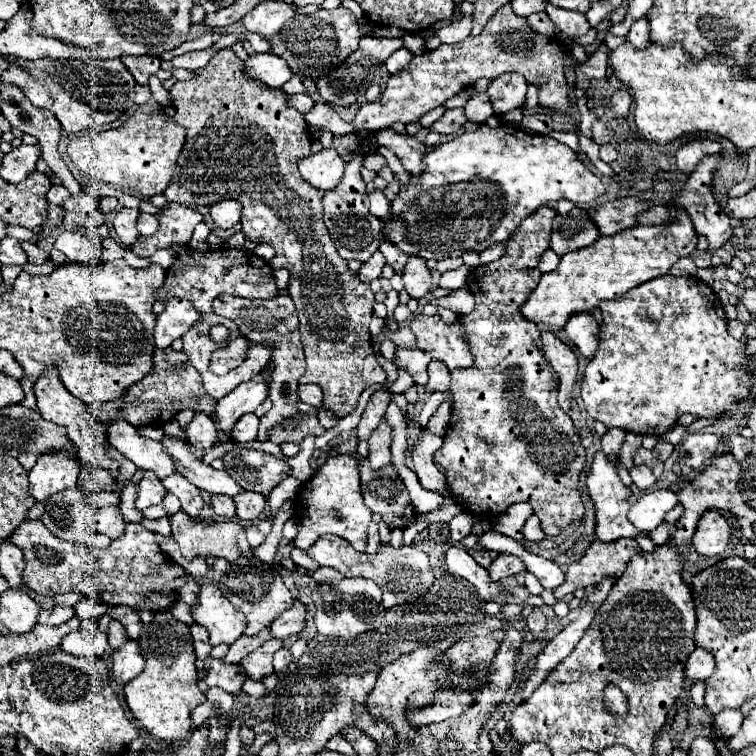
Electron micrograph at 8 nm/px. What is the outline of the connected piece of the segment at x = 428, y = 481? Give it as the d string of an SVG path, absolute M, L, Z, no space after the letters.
M422 428L420 436L412 444L412 462L414 462L414 472L426 490L450 496L446 488L446 478L434 464L434 454L442 448L442 444L444 444L442 436Z

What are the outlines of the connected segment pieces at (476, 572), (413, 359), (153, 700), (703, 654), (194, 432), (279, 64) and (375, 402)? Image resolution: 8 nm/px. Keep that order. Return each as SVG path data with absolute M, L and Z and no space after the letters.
M450 546L448 554L446 554L446 564L448 564L450 572L454 572L454 574L466 578L468 582L472 582L476 586L478 594L484 600L490 600L494 596L500 596L498 584L496 582L490 582L488 570L482 568L480 564L476 564L476 560L466 550L460 550L456 546Z
M398 348L396 360L398 360L398 364L414 378L414 382L416 382L418 386L424 386L424 384L428 382L428 372L426 372L426 368L428 368L428 364L430 364L430 360L432 360L428 354L424 354L424 352L418 350L418 348Z
M156 612L154 620L150 624L142 626L142 634L136 640L140 644L140 650L144 650L146 664L144 664L144 670L124 686L124 696L126 696L128 708L132 710L134 718L158 740L174 742L174 740L184 738L190 732L192 710L204 702L204 692L198 688L198 676L196 676L198 670L194 664L196 652L194 652L194 644L190 640L192 640L192 636L190 636L188 624L176 620L172 616L172 612Z
M696 648L688 656L688 660L684 664L684 672L686 672L686 678L688 678L690 684L704 682L714 672L714 658L712 658L712 654L708 650L704 650L704 648Z
M202 412L194 414L194 420L186 426L186 442L196 448L212 448L218 440L216 424L210 416L204 416Z
M252 54L244 62L244 72L250 80L260 80L270 88L280 88L294 74L288 64L274 54Z
M376 390L372 394L372 398L366 404L366 410L362 414L362 420L358 424L358 440L368 440L368 436L372 434L372 430L384 418L384 412L386 412L388 404L390 404L390 394L386 390Z

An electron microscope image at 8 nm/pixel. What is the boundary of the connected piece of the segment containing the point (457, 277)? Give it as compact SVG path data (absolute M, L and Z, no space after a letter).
M460 266L458 270L446 272L440 276L440 286L442 288L452 288L458 290L462 286L466 286L466 278L468 278L468 266Z

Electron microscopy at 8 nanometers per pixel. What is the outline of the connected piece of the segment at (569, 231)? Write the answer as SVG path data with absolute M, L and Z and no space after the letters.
M574 208L568 214L556 214L552 224L552 240L550 248L564 256L566 252L590 246L600 236L598 228L590 220L590 216L582 208Z

